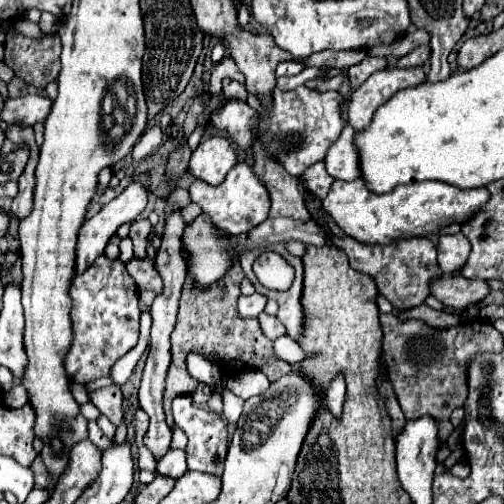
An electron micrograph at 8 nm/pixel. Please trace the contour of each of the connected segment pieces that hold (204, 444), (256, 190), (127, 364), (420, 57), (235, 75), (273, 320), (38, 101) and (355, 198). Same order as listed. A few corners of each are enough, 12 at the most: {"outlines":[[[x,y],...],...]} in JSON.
{"outlines":[[[173,399],[175,423],[189,437],[189,469],[221,475],[227,423],[213,411]],[[237,163],[217,187],[195,179],[191,201],[229,235],[269,217],[269,191]],[[141,313],[139,343],[111,367],[117,385],[131,377],[147,349],[152,319]],[[429,47],[413,49],[397,61],[399,69],[419,67],[429,59]],[[225,57],[215,65],[209,91],[221,91],[221,79],[237,79],[243,83],[235,61]],[[261,313],[257,319],[269,339],[285,333],[277,317]],[[43,95],[5,99],[5,123],[35,125],[53,101]],[[335,181],[321,203],[349,237],[391,243],[471,219],[487,187],[441,181],[377,195]]]}

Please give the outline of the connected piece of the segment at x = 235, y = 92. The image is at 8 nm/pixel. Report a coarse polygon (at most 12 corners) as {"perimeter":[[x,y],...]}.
{"perimeter":[[232,80],[223,88],[229,100],[246,102],[248,92]]}

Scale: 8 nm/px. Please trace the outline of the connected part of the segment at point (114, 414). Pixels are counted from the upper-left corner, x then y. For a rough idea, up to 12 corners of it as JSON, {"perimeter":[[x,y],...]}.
{"perimeter":[[111,385],[89,393],[97,409],[115,425],[123,421],[123,395]]}

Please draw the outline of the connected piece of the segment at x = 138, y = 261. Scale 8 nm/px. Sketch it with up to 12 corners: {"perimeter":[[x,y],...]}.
{"perimeter":[[133,257],[127,273],[141,291],[161,293],[163,283],[151,259]]}

